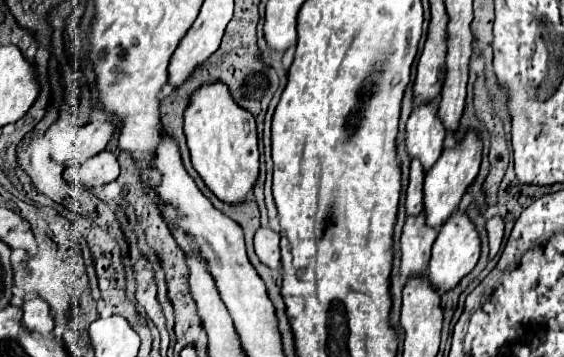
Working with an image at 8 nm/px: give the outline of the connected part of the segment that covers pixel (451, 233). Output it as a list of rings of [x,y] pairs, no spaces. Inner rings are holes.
[[[455,211],[447,221],[445,227],[441,227],[437,241],[433,243],[431,263],[429,263],[429,279],[435,285],[439,293],[445,293],[453,289],[475,265],[481,253],[481,239],[475,229],[475,223],[469,219],[467,211]]]

